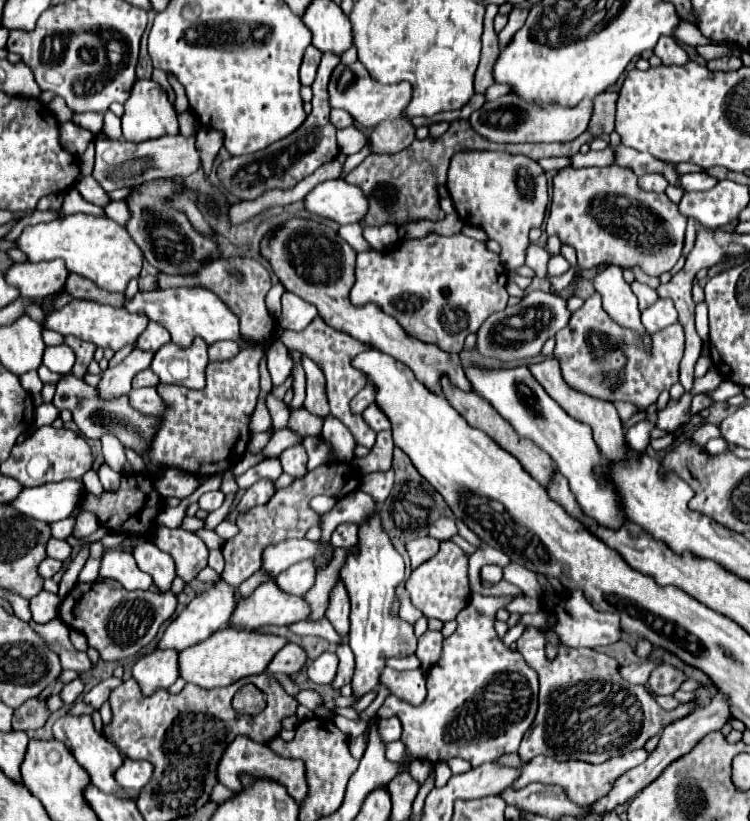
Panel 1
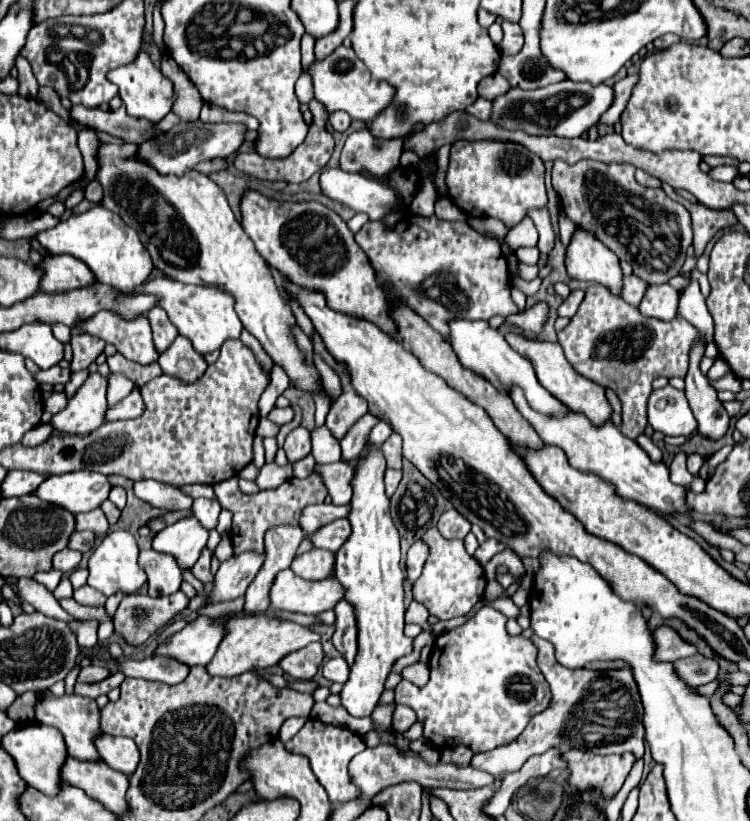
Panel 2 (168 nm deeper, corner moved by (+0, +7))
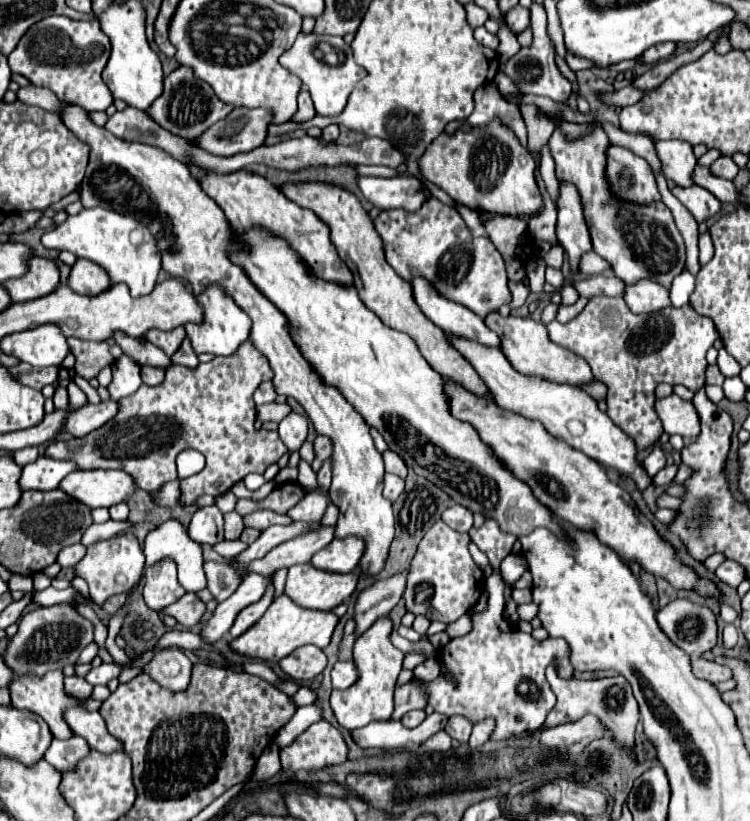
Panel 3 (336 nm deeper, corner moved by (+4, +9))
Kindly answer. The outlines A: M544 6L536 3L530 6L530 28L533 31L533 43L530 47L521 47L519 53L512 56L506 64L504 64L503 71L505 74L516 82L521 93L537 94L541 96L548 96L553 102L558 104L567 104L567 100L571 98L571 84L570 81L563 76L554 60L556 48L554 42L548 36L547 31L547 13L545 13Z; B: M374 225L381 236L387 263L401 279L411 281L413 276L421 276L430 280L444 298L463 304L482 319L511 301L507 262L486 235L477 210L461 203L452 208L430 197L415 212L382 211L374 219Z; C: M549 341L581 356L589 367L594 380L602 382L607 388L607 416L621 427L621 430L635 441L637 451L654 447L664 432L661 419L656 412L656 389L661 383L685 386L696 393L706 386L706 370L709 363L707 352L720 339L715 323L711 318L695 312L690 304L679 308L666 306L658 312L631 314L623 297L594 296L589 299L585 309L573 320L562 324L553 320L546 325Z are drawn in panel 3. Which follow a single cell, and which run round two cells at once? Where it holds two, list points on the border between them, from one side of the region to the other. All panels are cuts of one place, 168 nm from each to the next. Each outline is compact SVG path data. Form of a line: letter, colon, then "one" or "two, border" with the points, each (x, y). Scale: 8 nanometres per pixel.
A: one
B: two, border (455, 208), (465, 225), (474, 234), (486, 236)
C: one

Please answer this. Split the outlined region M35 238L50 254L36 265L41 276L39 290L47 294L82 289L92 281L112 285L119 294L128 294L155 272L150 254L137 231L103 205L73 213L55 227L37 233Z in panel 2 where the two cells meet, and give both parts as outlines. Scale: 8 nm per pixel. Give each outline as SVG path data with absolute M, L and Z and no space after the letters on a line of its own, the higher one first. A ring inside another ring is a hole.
M103 205L73 213L55 227L37 233L35 238L50 255L69 254L78 258L93 272L96 282L114 286L119 294L131 293L155 272L150 254L141 243L137 231Z
M69 254L45 256L36 265L40 271L39 290L47 294L67 293L86 287L95 275L84 262Z

